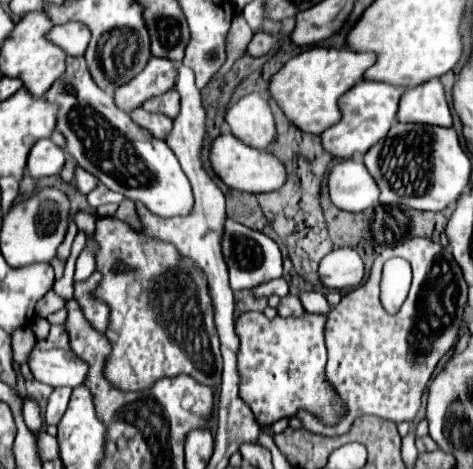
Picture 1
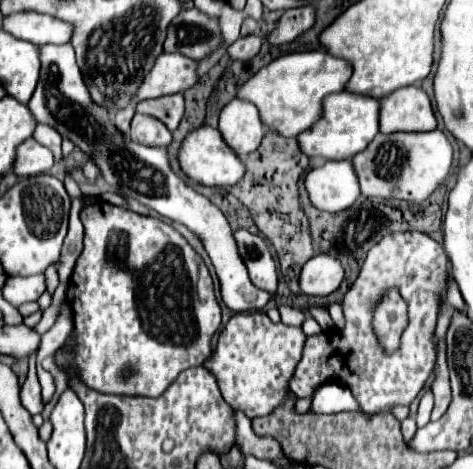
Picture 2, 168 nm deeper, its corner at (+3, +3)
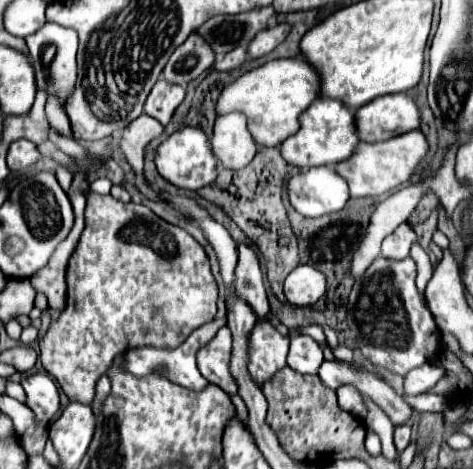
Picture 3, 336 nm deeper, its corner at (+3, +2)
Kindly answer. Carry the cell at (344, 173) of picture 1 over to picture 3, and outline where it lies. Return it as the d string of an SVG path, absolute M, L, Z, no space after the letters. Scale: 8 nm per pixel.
M322 165L294 175L288 181L288 199L300 215L322 217L344 209L350 191L332 165Z

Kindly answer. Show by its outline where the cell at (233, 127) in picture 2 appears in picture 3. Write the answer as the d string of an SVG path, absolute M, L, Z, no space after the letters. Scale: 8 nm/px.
M226 113L220 115L214 123L212 151L220 165L228 169L246 167L258 151L258 143L248 131L248 121L244 113Z

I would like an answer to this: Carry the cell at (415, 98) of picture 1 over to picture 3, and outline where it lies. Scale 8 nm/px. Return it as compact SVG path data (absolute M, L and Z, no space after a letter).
M408 93L382 95L356 111L360 141L384 141L420 129L420 109Z

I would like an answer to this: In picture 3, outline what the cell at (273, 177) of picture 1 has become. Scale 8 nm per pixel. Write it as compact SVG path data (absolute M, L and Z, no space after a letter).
M184 127L172 133L156 151L156 167L158 167L158 173L164 179L168 179L172 185L180 189L190 189L190 191L198 191L210 185L210 181L216 181L218 177L218 163L210 149L210 141L206 133L198 127Z

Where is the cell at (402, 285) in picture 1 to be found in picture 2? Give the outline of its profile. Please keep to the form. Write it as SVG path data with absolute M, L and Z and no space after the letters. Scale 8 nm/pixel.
M388 288L382 296L372 316L372 330L384 352L392 354L400 348L400 334L408 326L408 304L398 288Z

